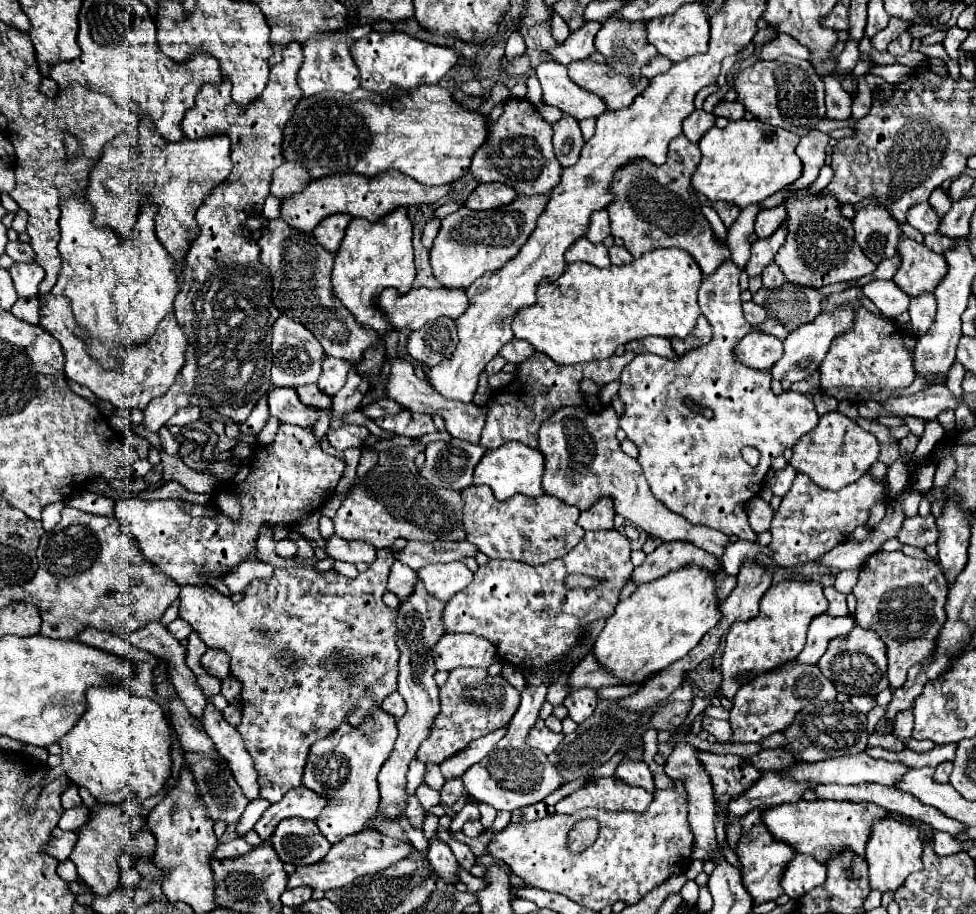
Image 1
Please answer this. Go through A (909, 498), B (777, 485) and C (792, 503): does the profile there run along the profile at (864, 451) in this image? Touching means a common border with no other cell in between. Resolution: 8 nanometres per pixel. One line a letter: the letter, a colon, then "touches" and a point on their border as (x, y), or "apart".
A: apart
B: touches (793, 467)
C: touches (830, 489)

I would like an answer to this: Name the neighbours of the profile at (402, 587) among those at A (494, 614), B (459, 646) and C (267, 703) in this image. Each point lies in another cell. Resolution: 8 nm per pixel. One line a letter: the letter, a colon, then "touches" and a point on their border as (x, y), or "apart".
A: apart
B: apart
C: touches (388, 575)

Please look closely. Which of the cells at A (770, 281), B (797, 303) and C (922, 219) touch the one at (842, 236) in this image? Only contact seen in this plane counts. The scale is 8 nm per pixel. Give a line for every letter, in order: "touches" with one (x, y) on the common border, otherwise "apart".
A: touches (780, 270)
B: touches (801, 285)
C: apart

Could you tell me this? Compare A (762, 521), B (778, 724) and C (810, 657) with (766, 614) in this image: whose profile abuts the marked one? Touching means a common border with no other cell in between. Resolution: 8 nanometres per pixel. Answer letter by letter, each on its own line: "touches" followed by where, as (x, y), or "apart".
A: apart
B: touches (773, 668)
C: touches (806, 633)

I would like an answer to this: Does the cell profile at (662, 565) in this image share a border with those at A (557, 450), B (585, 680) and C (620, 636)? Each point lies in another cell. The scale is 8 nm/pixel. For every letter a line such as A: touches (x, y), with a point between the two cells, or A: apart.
A: touches (694, 545)
B: apart
C: touches (677, 569)

